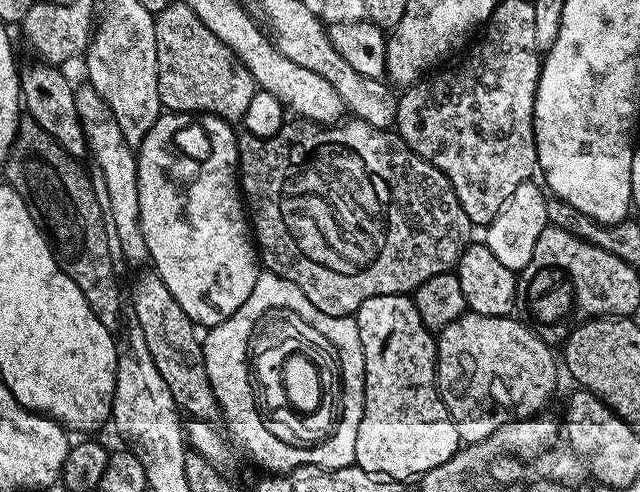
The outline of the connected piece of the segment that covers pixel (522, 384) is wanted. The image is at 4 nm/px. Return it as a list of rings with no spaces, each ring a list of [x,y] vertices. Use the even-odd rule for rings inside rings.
[[[465,313],[457,317],[459,322],[457,327],[450,323],[445,325],[443,331],[438,332],[437,353],[445,353],[445,357],[449,357],[449,353],[453,353],[455,349],[457,349],[455,355],[469,351],[467,331],[473,331],[475,361],[465,359],[463,363],[469,363],[471,371],[473,365],[477,363],[475,365],[477,373],[473,381],[467,381],[465,377],[463,385],[459,385],[459,389],[455,391],[455,401],[443,401],[464,444],[480,443],[493,433],[497,433],[497,429],[501,429],[506,423],[529,419],[532,415],[540,414],[555,391],[559,371],[561,375],[556,352],[554,355],[551,352],[554,350],[540,335],[535,334],[526,322],[518,323],[517,320],[515,317],[485,317]],[[455,329],[457,329],[457,347],[453,343]],[[491,379],[493,387],[489,387],[485,393],[485,387]]]

